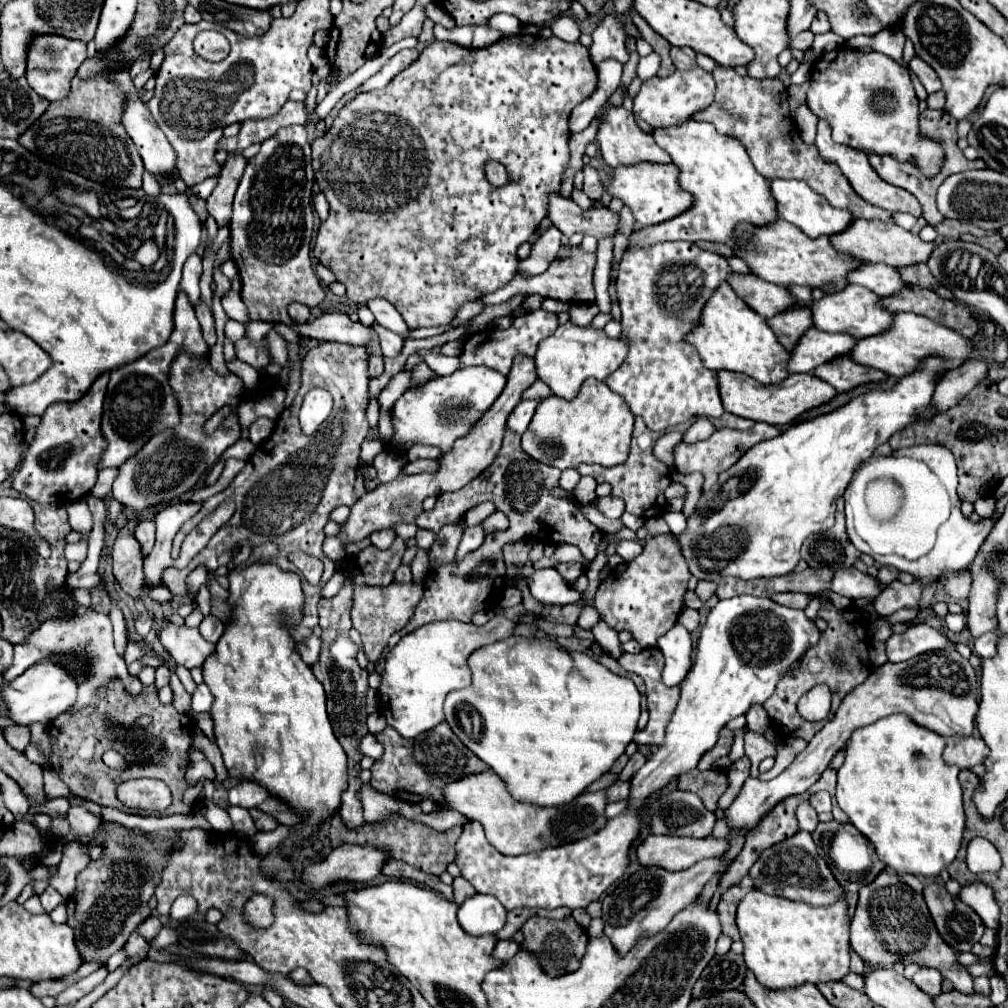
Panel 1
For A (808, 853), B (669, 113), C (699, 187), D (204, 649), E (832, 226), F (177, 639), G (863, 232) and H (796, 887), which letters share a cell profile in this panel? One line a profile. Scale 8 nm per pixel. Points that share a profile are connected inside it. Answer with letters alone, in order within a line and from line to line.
A H
B
C
D F
E
G

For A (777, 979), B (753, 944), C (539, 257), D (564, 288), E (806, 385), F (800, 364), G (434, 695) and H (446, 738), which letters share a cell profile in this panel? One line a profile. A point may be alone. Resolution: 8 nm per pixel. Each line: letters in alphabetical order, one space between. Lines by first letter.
A B
C
D
E
F
G
H

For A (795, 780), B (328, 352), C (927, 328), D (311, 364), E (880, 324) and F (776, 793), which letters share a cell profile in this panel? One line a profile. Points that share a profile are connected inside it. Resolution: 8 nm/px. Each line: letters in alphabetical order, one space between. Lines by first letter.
A F
B D
C
E

